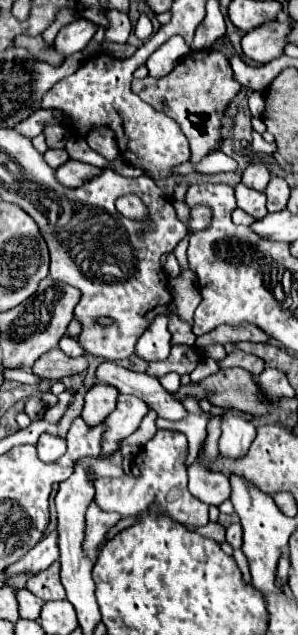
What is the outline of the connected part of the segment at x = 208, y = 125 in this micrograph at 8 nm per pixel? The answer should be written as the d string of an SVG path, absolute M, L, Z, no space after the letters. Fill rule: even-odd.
M202 49L202 51L190 51L168 75L156 79L156 77L144 77L132 81L132 91L140 95L144 103L158 109L160 113L172 117L182 133L190 141L190 163L198 165L208 153L214 153L220 149L220 129L222 129L222 117L232 103L232 99L240 93L242 85L234 79L234 71L224 57L224 53L214 49Z

